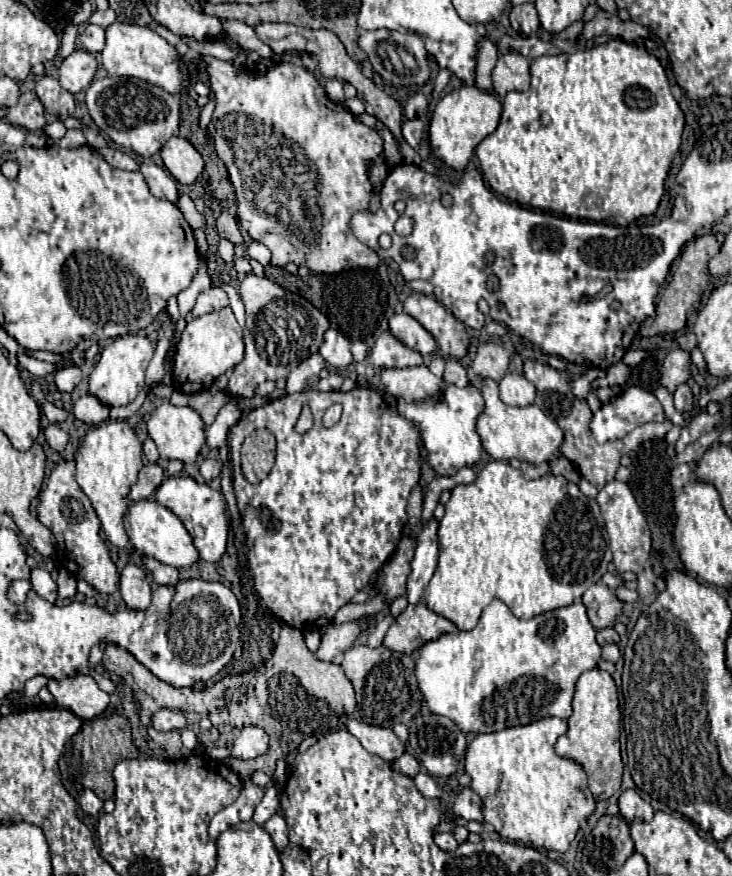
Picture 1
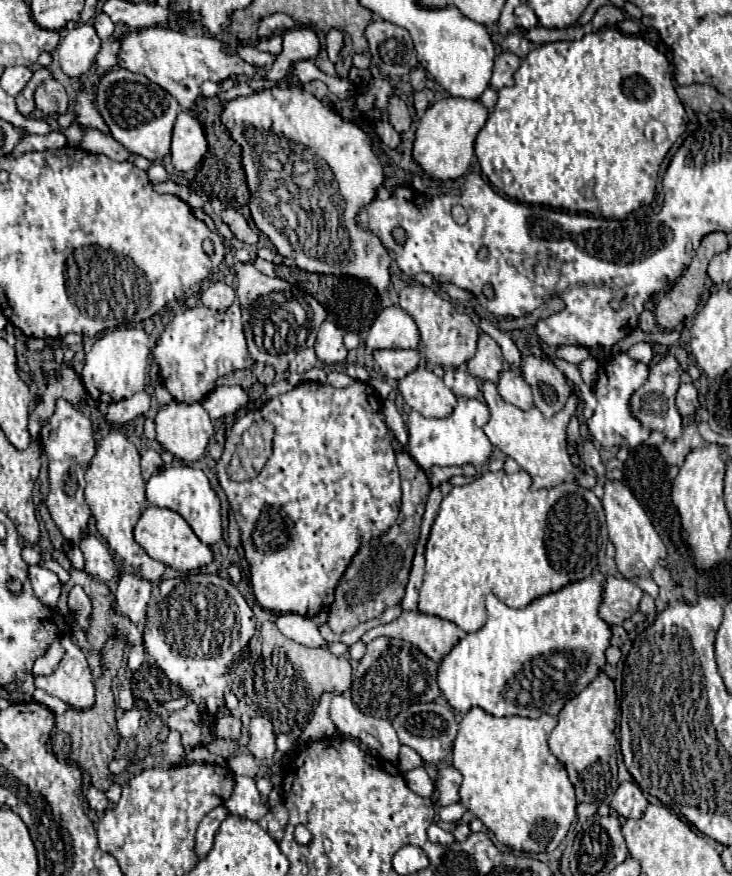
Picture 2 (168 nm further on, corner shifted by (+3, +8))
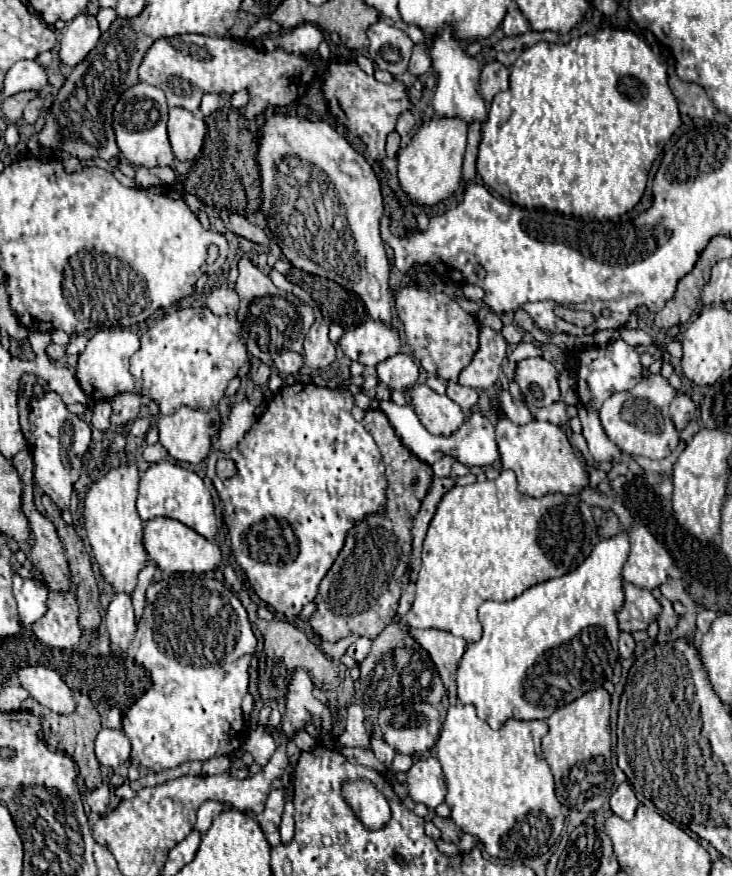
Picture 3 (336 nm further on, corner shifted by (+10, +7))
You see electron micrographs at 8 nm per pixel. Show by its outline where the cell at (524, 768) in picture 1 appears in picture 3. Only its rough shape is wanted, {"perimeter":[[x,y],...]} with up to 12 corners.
{"perimeter":[[447,711],[451,819],[491,857],[539,857],[563,805],[545,721]]}

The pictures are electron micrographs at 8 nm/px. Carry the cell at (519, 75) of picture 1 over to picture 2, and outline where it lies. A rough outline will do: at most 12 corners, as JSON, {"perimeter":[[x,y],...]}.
{"perimeter":[[502,52],[494,60],[490,86],[500,90],[514,86],[514,72],[520,58],[512,52]]}

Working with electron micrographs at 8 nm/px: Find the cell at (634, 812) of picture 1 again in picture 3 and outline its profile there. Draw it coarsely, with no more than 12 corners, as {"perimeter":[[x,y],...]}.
{"perimeter":[[621,783],[611,795],[611,811],[631,821],[637,801],[629,783]]}

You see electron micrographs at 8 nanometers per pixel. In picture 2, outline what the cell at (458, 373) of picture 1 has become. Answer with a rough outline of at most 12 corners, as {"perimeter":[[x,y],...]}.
{"perimeter":[[446,368],[444,384],[458,398],[478,398],[466,368]]}

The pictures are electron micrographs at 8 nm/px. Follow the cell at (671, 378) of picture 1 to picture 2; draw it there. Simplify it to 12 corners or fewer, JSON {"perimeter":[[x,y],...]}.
{"perimeter":[[664,356],[630,398],[632,416],[668,442],[682,438],[674,404],[682,368]]}

